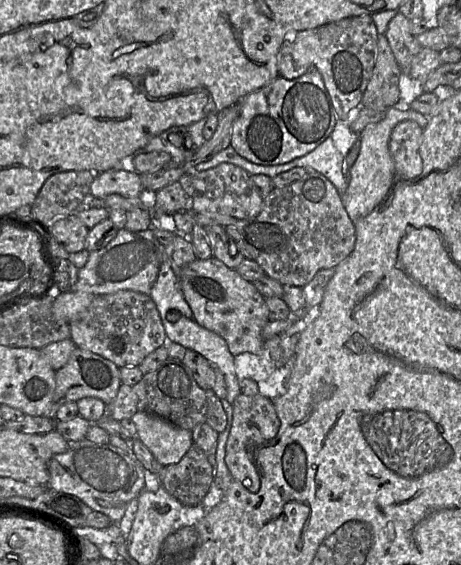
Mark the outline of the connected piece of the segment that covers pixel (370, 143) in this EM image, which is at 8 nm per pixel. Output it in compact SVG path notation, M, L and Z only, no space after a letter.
M391 107L381 121L367 125L359 134L360 152L355 163L349 168L349 184L342 194L343 205L354 224L373 212L392 189L395 181L395 164L389 150L389 140L393 128L405 120L415 121L423 129L428 125L428 120L419 112L410 109L399 111Z

